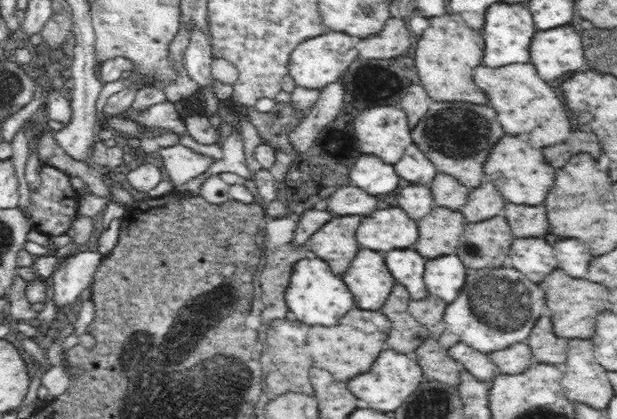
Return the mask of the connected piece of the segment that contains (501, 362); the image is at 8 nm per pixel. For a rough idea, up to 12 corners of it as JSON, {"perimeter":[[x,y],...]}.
{"perimeter":[[528,342],[488,353],[501,374],[520,374],[533,362]]}

